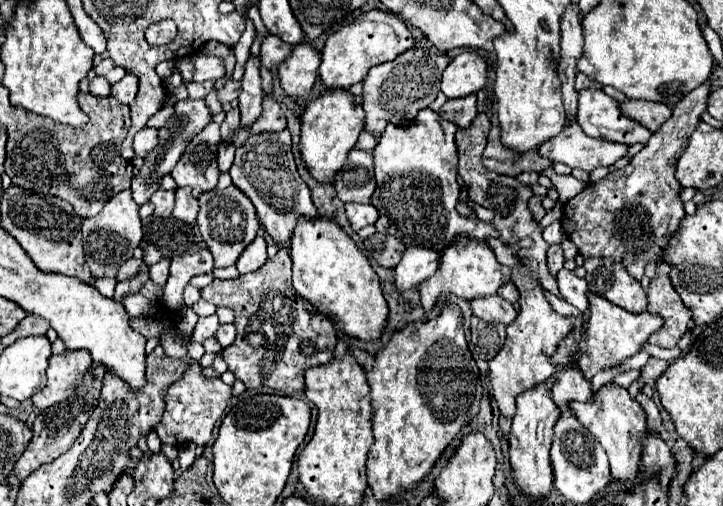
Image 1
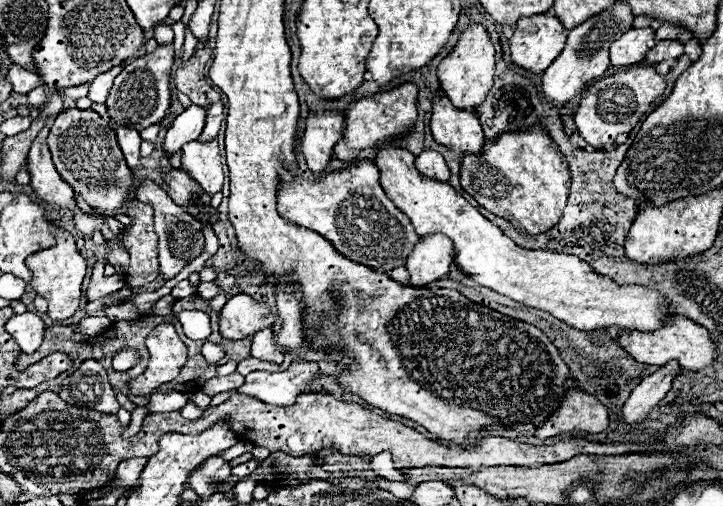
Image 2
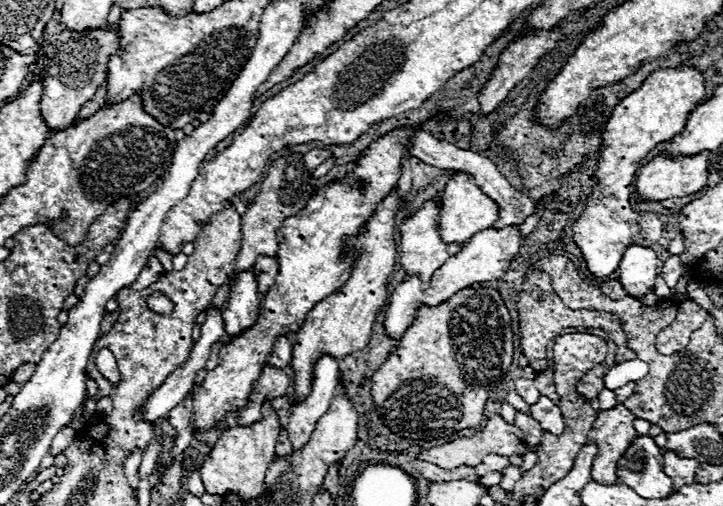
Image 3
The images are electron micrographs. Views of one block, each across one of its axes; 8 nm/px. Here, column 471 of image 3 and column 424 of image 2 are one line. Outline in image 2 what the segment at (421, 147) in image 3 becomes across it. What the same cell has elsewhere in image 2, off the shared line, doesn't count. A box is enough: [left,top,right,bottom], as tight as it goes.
[416,150,450,182]

